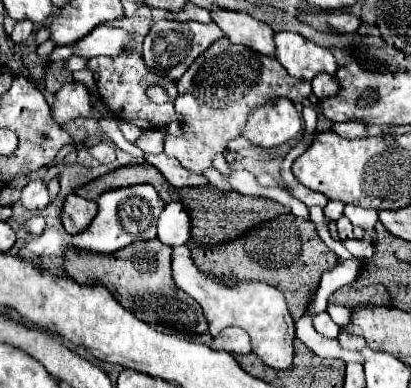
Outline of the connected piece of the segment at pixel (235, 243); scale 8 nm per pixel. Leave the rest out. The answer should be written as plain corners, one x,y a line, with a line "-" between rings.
291,213
269,219
227,243
195,245
193,239
189,239
187,245
191,247
193,261
205,273
213,273
225,281
261,279
261,281
277,287
285,295
285,299
289,303
289,311
295,321
303,315
309,293
313,289
317,289
321,273
333,269
339,263
337,255
317,235
315,225
307,219
295,217

